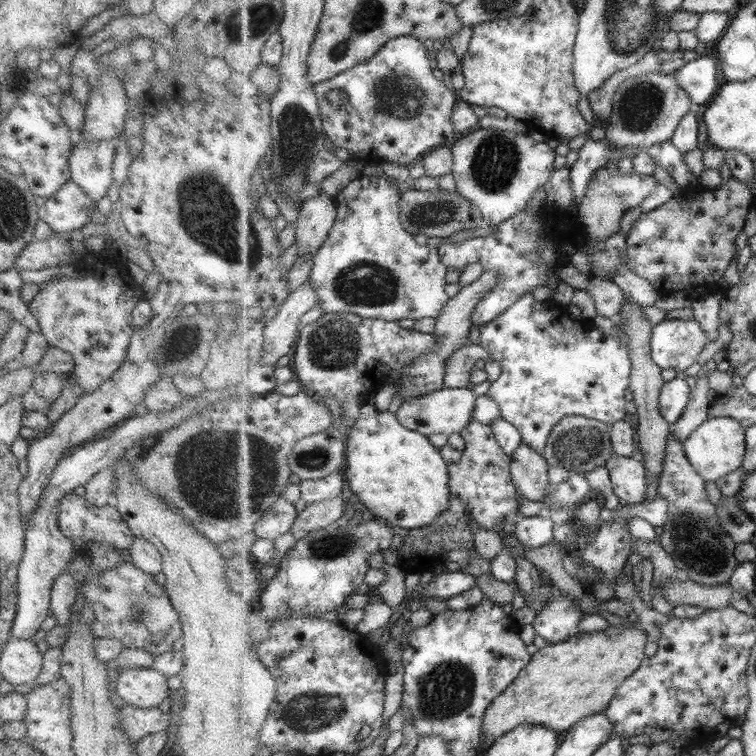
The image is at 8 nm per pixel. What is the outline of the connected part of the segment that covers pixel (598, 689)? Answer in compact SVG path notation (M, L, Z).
M609 626L599 632L579 633L565 642L547 644L540 648L532 654L531 662L523 668L515 682L502 695L495 698L493 706L487 709L483 721L484 738L495 742L521 724L543 725L551 728L550 730L565 734L579 721L591 715L605 713L621 684L637 672L647 659L645 644L647 644L645 630L638 630L633 626Z

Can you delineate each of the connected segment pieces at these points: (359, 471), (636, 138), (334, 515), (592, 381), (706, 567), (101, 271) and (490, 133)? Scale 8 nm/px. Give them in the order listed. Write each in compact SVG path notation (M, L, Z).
M375 393L364 400L359 417L346 432L346 465L344 476L356 496L361 496L363 504L375 514L377 520L385 524L395 524L401 528L423 528L433 520L440 518L450 510L450 500L453 498L449 488L448 463L443 459L440 450L435 448L429 438L423 433L412 431L401 424L397 413L388 410L380 412L375 407Z
M661 73L637 75L619 86L613 100L614 112L604 137L613 145L613 151L621 149L627 156L646 152L649 147L670 141L683 118L695 110L691 95L679 87L677 77Z
M337 496L336 498L329 498L324 502L309 504L296 519L290 533L298 541L309 532L316 532L331 524L335 524L335 521L343 516L345 503L343 496Z
M528 293L493 322L479 328L479 344L502 366L501 374L492 379L486 394L499 404L502 418L521 431L524 444L531 446L539 455L545 455L553 428L567 415L595 417L611 425L629 416L625 408L625 390L630 389L633 363L629 352L629 337L623 324L615 324L619 326L618 334L605 334L590 320L572 319L567 306L548 300L535 300Z
M671 434L669 436L667 448L667 459L664 465L664 474L661 476L658 483L658 494L660 497L667 499L669 502L669 519L663 528L663 533L658 538L661 545L671 553L675 563L677 563L677 577L681 581L693 580L698 584L706 586L727 585L734 576L735 569L737 569L739 562L736 556L737 543L723 530L719 525L717 517L716 504L711 504L707 498L707 482L695 471L693 465L687 459L684 444L676 440L677 436Z
M115 248L104 249L99 253L90 252L92 263L84 260L76 261L74 268L83 270L84 276L72 279L66 276L51 278L40 284L39 292L28 304L28 311L35 317L39 325L39 334L45 337L49 345L69 353L73 357L73 376L83 394L93 392L119 368L127 353L129 339L135 329L132 324L131 311L144 296L140 285L135 285L125 268L125 260Z
M489 127L474 131L451 147L456 190L483 211L483 216L490 225L500 225L510 218L522 215L535 192L545 190L545 185L555 172L555 149L546 140L535 142L527 132L517 133Z

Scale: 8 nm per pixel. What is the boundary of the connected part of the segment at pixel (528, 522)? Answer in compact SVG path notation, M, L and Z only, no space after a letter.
M547 514L522 517L516 522L515 536L526 548L541 548L555 540L554 528L554 521Z

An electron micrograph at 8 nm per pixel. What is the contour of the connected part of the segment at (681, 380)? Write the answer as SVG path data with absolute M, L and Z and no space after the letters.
M678 375L667 381L660 396L660 410L663 416L674 425L685 412L689 404L692 389L684 376Z

